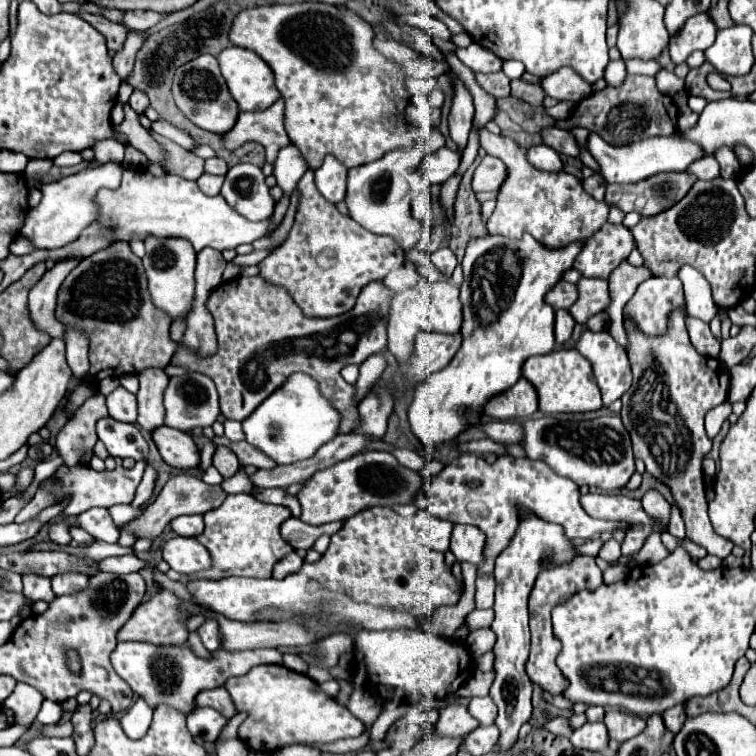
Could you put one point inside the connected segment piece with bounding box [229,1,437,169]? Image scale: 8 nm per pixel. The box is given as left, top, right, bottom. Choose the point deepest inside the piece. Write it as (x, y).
(342, 97)

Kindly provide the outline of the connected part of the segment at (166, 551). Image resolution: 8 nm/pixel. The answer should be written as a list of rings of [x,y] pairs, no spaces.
[[[173,537],[163,545],[163,559],[173,571],[189,575],[207,571],[213,565],[211,553],[191,537]]]

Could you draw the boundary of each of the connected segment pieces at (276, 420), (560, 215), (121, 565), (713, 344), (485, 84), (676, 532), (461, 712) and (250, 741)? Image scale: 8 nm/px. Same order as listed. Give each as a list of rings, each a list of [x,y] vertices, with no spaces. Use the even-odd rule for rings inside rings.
[[[293,373],[275,389],[245,421],[245,439],[265,451],[279,465],[289,465],[315,455],[315,451],[339,435],[341,413],[321,393],[319,383],[307,373]]]
[[[485,127],[477,129],[479,145],[493,157],[505,161],[509,175],[505,185],[499,191],[497,207],[487,221],[489,233],[499,233],[505,237],[521,237],[523,233],[531,233],[539,243],[547,247],[569,245],[579,239],[587,239],[601,225],[607,223],[609,207],[603,201],[595,201],[581,187],[581,181],[565,171],[549,173],[531,167],[525,159],[525,149],[519,147],[513,139],[503,135],[493,135]]]
[[[134,555],[113,556],[97,563],[99,572],[115,573],[116,575],[139,572],[147,563]]]
[[[687,315],[687,331],[689,331],[689,337],[691,337],[691,343],[693,347],[705,355],[705,357],[717,357],[719,355],[719,339],[711,333],[709,329],[709,323],[705,321],[699,321],[699,319],[693,319]]]
[[[499,71],[499,73],[475,73],[475,81],[479,83],[479,87],[483,87],[495,99],[505,97],[509,93],[509,79],[505,77],[503,71]]]
[[[671,505],[670,514],[670,523],[667,530],[672,535],[677,536],[678,538],[683,538],[686,535],[685,524],[679,509],[675,505]]]
[[[447,705],[439,709],[439,721],[433,731],[437,737],[457,739],[461,735],[467,735],[475,727],[479,727],[479,723],[467,713],[465,705]]]
[[[257,665],[249,673],[225,681],[237,713],[245,711],[247,719],[239,725],[239,739],[261,753],[275,753],[293,743],[333,743],[339,739],[359,737],[363,723],[335,699],[327,697],[321,687],[303,673],[295,673],[285,665]]]

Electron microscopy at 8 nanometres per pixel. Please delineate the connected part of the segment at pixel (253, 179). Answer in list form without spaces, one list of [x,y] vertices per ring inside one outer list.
[[[237,163],[225,175],[221,195],[247,219],[267,219],[273,215],[275,201],[265,185],[263,171],[253,163]]]

